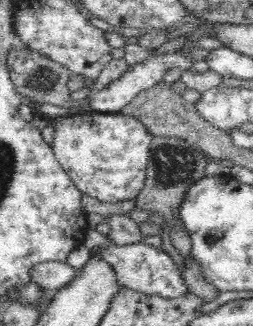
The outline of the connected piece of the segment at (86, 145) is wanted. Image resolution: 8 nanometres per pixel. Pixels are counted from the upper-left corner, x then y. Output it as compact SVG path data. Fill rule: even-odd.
M93 111L89 114L74 114L67 117L48 119L48 126L53 127L54 154L65 171L72 177L73 183L85 195L95 197L99 201L117 202L134 199L139 195L145 183L146 169L151 151L154 133L147 129L139 119L131 115L117 113L102 113Z

